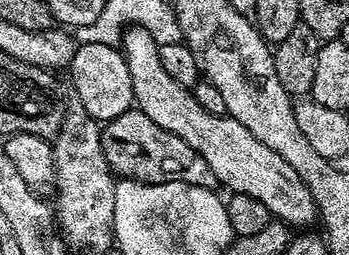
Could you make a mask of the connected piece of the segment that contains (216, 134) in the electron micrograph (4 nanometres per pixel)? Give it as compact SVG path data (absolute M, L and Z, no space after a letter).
M128 27L121 37L121 51L129 66L129 78L133 78L133 94L139 111L149 114L161 130L169 130L169 134L177 134L181 142L189 142L189 146L205 158L216 181L228 188L228 193L257 198L276 221L292 229L307 230L311 223L316 223L315 199L309 194L309 186L301 182L301 174L297 174L277 150L269 150L269 146L257 142L241 122L229 115L209 114L209 110L197 102L192 89L181 86L181 82L173 82L165 66L161 66L159 44L149 29Z

